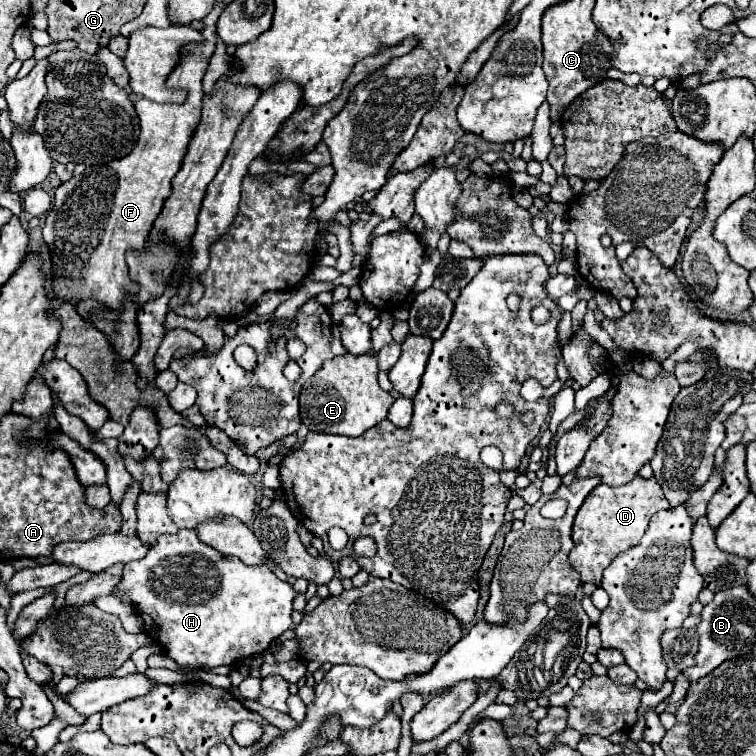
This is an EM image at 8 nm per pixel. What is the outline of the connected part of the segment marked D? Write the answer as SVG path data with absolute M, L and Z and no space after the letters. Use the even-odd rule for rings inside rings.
M637 477L623 487L609 487L603 483L597 485L577 511L573 523L575 547L569 553L569 563L579 573L581 583L601 585L603 571L613 563L615 557L641 543L649 519L663 509L671 509L671 505L655 479Z

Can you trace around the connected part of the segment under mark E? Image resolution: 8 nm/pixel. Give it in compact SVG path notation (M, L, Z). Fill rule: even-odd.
M351 355L333 357L303 385L301 391L301 421L309 431L335 433L335 435L361 435L387 417L391 403L395 401L377 383L377 355Z

